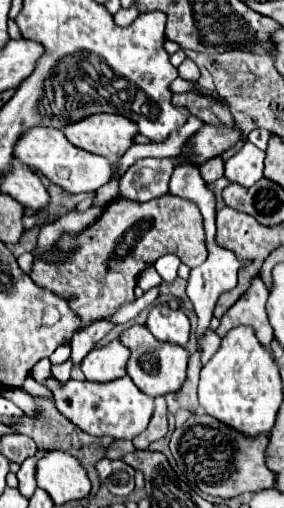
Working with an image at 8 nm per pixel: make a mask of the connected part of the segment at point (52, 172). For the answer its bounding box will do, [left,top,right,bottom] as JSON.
[16,129,112,193]

